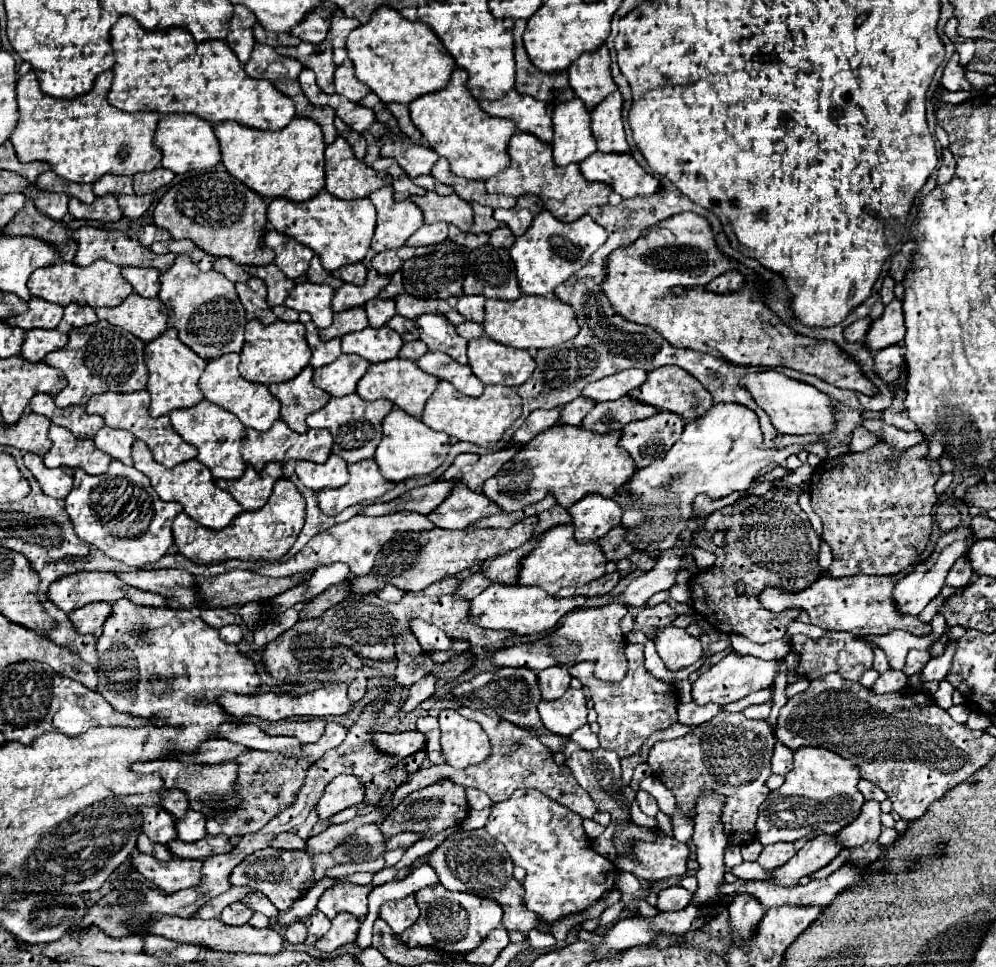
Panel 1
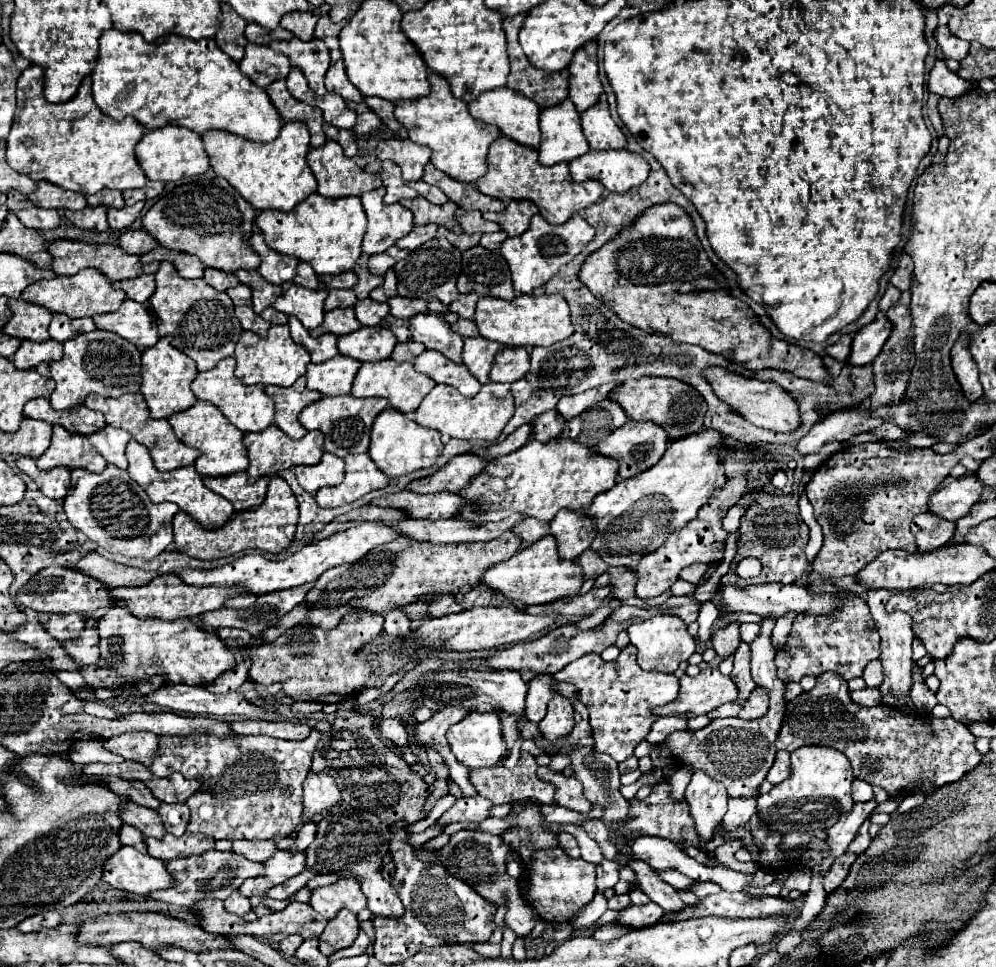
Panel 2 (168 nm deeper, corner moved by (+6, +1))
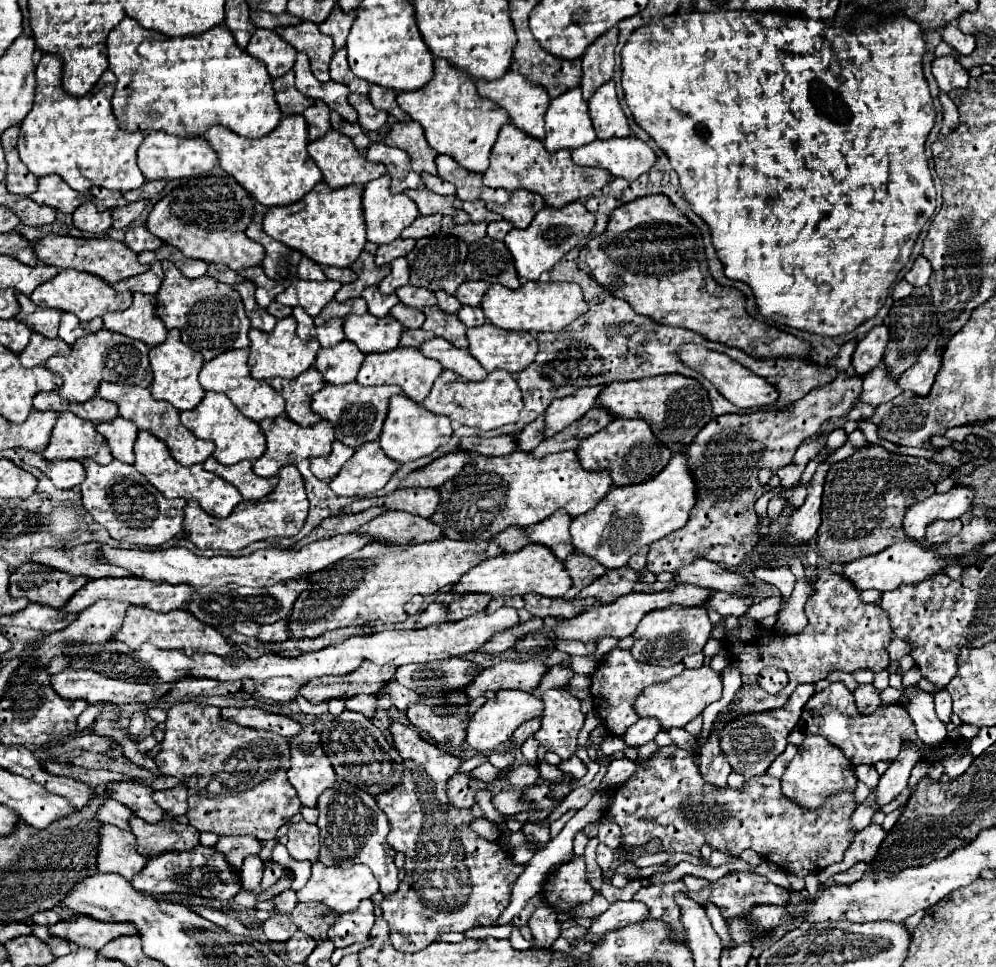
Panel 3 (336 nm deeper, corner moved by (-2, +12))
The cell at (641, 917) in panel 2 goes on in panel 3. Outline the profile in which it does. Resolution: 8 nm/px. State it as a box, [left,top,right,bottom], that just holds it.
[585,900,649,942]

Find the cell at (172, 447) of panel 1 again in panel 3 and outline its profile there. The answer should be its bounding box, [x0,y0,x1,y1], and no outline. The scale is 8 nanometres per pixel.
[99,382,215,466]

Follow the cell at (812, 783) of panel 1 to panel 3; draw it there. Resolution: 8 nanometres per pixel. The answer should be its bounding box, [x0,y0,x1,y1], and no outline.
[781,734,857,810]

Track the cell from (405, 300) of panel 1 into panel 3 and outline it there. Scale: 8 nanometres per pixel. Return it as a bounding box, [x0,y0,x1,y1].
[395,286,437,310]

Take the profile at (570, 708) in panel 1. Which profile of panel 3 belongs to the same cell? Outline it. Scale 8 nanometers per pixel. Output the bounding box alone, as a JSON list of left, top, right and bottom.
[535,690,585,760]

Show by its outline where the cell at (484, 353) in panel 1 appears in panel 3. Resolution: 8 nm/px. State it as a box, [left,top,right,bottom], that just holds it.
[467,324,537,374]

